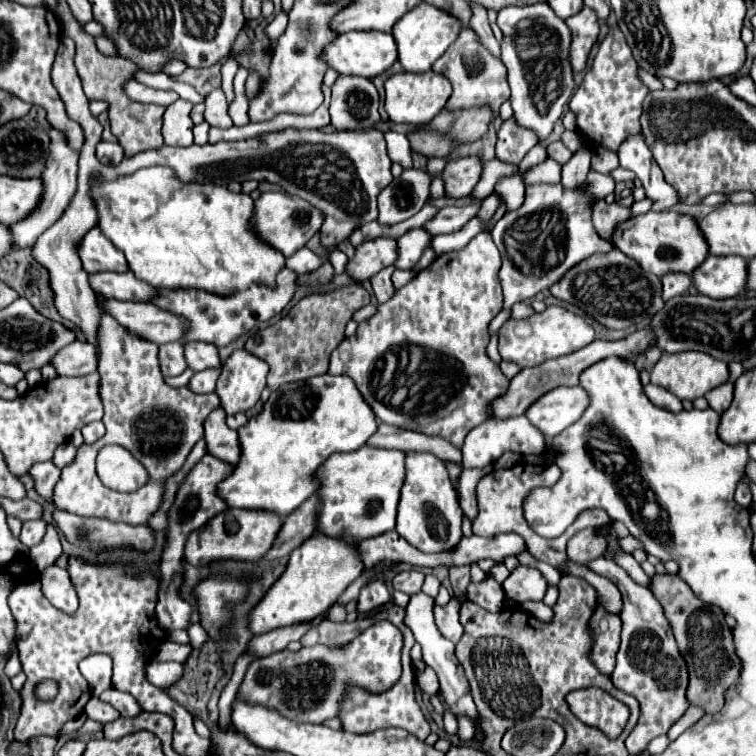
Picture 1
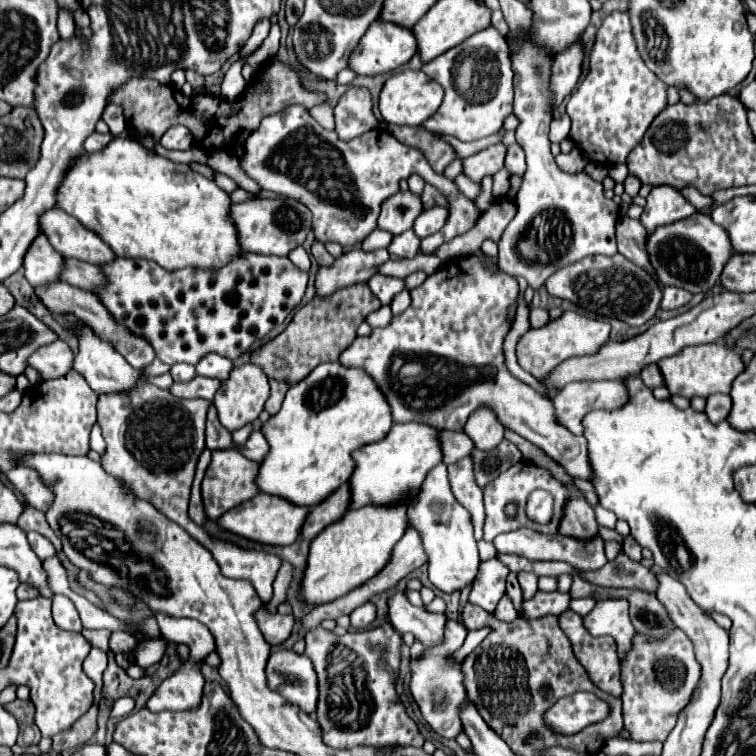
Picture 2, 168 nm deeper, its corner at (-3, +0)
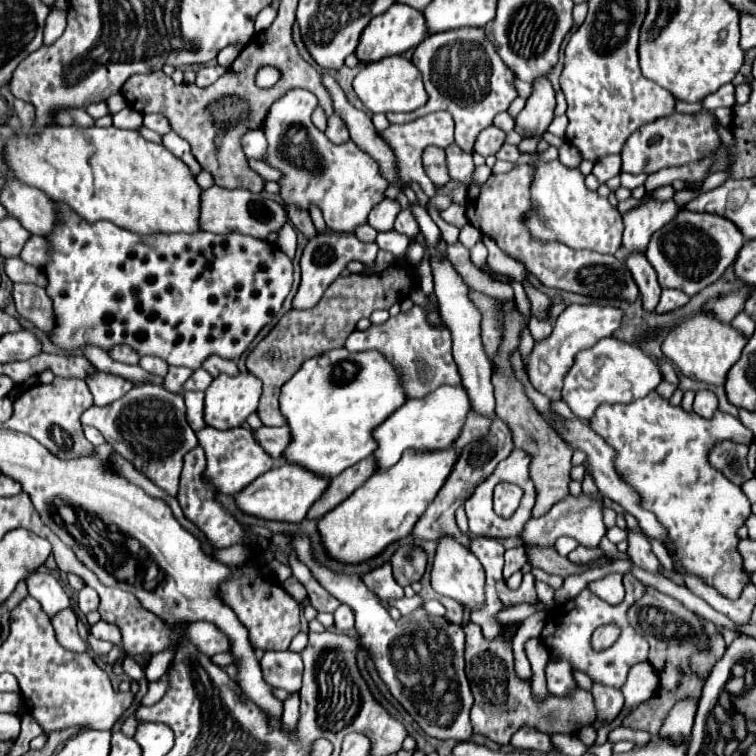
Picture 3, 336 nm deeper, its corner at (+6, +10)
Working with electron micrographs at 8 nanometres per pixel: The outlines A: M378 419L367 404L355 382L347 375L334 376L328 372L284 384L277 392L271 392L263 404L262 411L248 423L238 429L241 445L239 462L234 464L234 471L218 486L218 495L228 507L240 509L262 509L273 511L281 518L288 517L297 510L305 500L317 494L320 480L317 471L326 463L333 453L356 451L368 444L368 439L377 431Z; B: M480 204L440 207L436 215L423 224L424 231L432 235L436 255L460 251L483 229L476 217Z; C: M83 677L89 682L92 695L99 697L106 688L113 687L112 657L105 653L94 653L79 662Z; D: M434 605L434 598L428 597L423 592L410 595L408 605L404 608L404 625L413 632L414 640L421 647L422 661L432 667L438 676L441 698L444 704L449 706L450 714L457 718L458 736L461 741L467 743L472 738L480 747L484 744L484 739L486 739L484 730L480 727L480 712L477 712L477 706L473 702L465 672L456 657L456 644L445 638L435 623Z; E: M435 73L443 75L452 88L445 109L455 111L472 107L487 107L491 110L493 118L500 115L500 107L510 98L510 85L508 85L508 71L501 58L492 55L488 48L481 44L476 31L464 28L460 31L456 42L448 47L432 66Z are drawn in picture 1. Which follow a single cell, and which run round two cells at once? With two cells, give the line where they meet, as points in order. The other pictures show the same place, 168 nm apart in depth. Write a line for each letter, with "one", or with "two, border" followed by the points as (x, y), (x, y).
A: one
B: two, border (475, 217), (469, 218), (457, 230), (441, 233), (433, 238)
C: one
D: two, border (457, 718), (466, 717), (472, 723), (473, 733), (471, 737)
E: one

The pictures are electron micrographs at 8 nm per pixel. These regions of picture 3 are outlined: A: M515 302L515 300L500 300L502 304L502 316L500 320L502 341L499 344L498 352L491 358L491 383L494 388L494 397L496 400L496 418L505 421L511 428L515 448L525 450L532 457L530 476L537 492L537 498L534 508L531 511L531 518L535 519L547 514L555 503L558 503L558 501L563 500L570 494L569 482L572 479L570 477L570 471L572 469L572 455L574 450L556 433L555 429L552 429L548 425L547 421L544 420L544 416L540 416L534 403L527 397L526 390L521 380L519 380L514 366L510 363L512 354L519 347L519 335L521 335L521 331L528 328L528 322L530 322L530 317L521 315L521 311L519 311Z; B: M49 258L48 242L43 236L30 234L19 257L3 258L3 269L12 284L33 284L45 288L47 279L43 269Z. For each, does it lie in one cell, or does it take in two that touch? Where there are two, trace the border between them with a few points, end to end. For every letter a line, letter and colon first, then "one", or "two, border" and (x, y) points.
A: one
B: two, border (18, 257), (30, 264), (42, 270)

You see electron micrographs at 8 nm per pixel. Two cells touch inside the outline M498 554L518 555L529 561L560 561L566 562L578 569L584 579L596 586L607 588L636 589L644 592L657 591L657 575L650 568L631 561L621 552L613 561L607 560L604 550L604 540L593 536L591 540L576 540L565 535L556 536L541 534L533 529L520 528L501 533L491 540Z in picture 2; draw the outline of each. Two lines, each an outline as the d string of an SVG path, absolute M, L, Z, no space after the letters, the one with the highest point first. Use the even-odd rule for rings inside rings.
M520 528L501 533L491 540L498 554L518 555L529 561L560 561L566 562L579 572L600 570L607 562L604 550L604 540L600 536L593 536L591 540L576 540L565 535L556 536L541 534L533 529Z
M624 552L613 561L607 560L600 570L581 575L589 583L605 588L636 589L656 594L658 586L657 575L641 563L631 561Z

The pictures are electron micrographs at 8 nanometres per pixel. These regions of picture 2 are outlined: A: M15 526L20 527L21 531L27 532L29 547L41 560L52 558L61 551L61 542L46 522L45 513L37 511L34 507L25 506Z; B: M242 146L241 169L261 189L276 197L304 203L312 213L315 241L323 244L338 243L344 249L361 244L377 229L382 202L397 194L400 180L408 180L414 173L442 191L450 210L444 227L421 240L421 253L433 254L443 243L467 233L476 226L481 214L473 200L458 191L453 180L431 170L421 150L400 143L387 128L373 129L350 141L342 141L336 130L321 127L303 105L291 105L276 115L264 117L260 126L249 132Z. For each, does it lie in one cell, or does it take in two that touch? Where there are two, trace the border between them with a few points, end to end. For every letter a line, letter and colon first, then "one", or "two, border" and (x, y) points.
A: two, border (27, 532), (33, 530), (43, 534), (57, 551)
B: one

